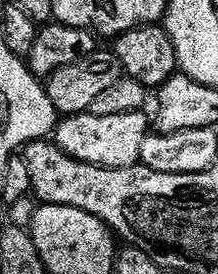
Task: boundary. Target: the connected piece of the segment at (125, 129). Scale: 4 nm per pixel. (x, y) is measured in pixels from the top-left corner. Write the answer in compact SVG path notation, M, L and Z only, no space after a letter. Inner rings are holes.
M127 111L123 115L95 116L90 112L64 117L55 127L53 141L73 160L101 168L129 168L140 165L141 144L149 133L149 118L140 111Z

